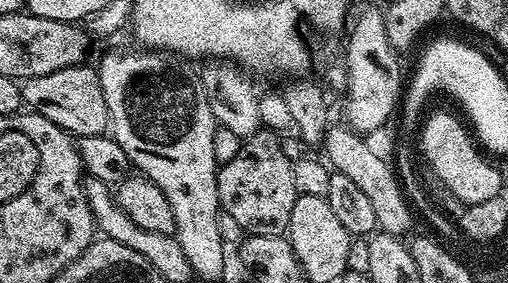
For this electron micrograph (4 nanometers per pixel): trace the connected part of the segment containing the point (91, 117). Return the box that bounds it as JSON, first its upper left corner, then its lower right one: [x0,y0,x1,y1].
[22,65,109,137]

